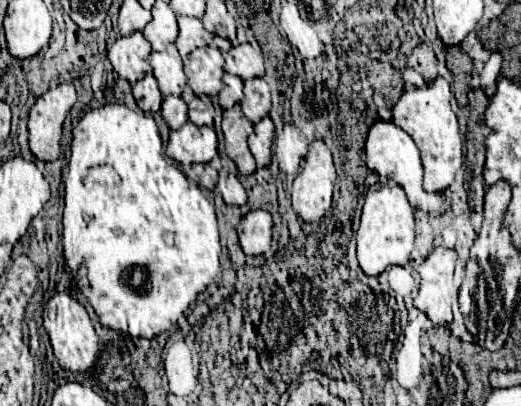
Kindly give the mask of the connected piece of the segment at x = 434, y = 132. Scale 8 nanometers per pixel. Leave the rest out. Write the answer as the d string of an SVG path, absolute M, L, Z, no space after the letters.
M438 60L438 76L426 83L426 87L406 89L392 107L392 123L404 129L420 149L424 165L424 189L426 191L444 191L452 185L456 171L462 167L462 137L458 131L458 121L450 109L450 83L453 74L445 62Z

